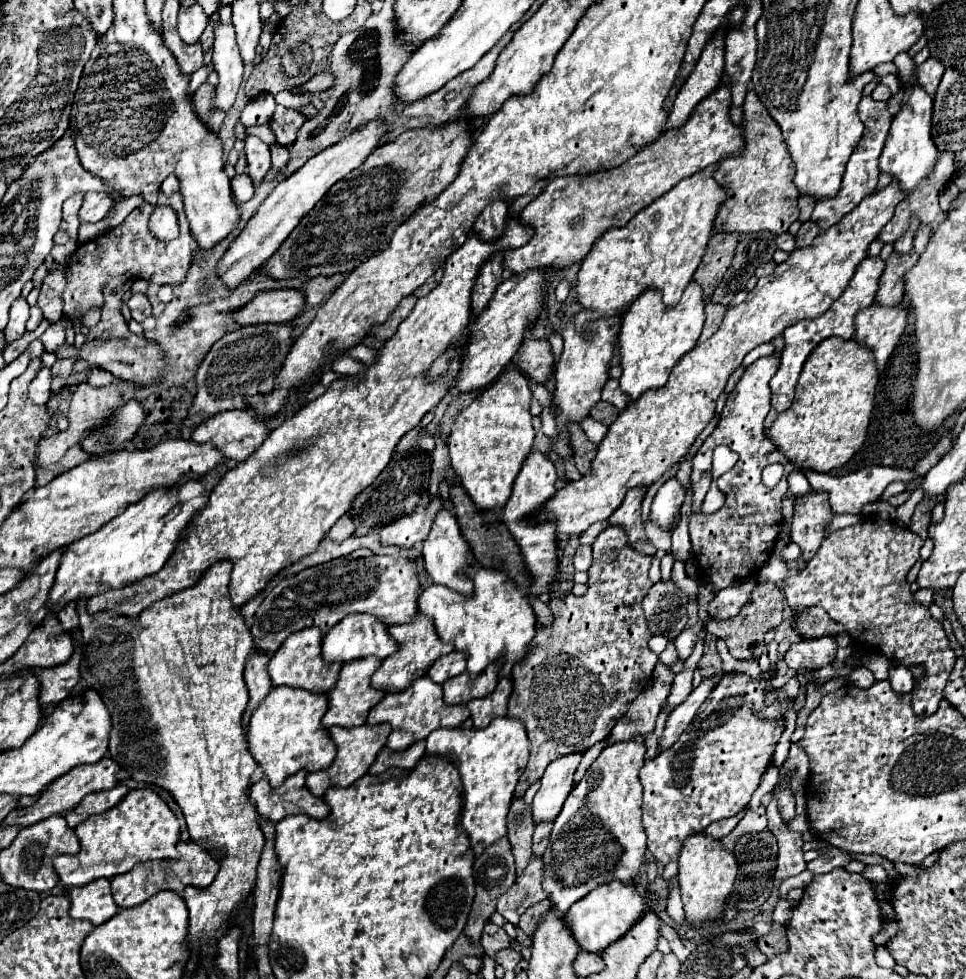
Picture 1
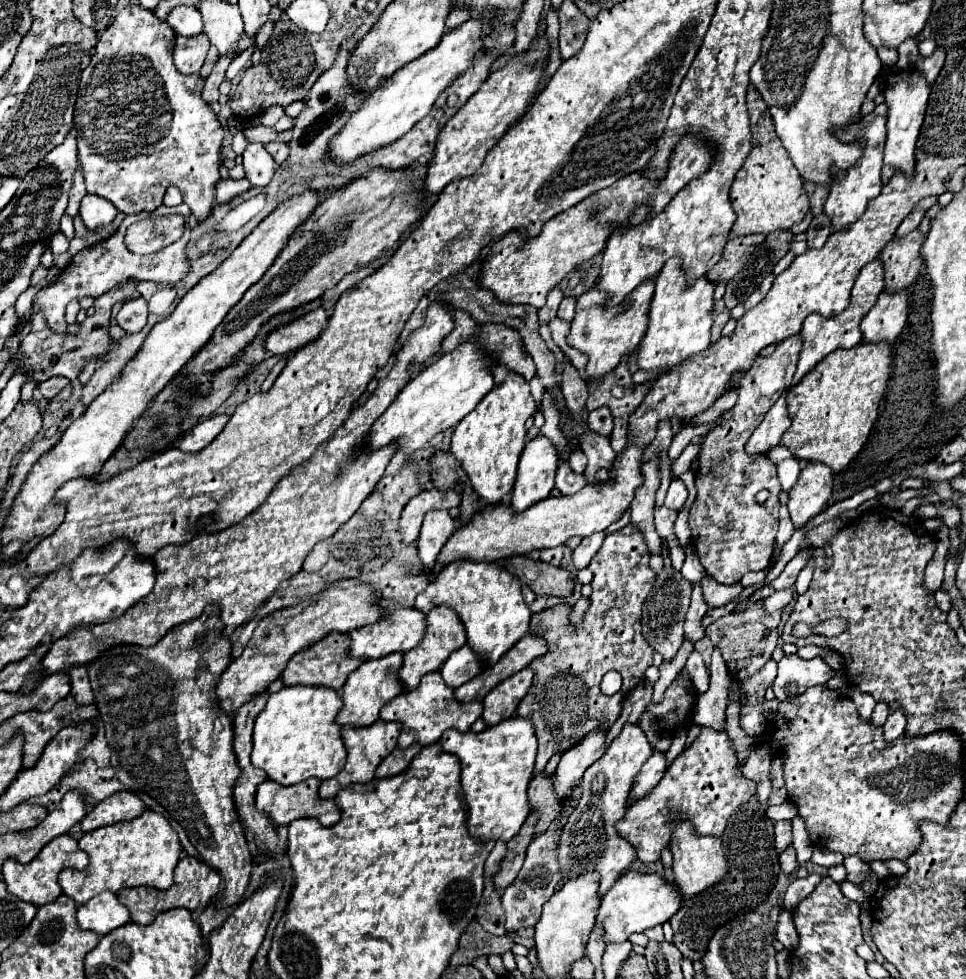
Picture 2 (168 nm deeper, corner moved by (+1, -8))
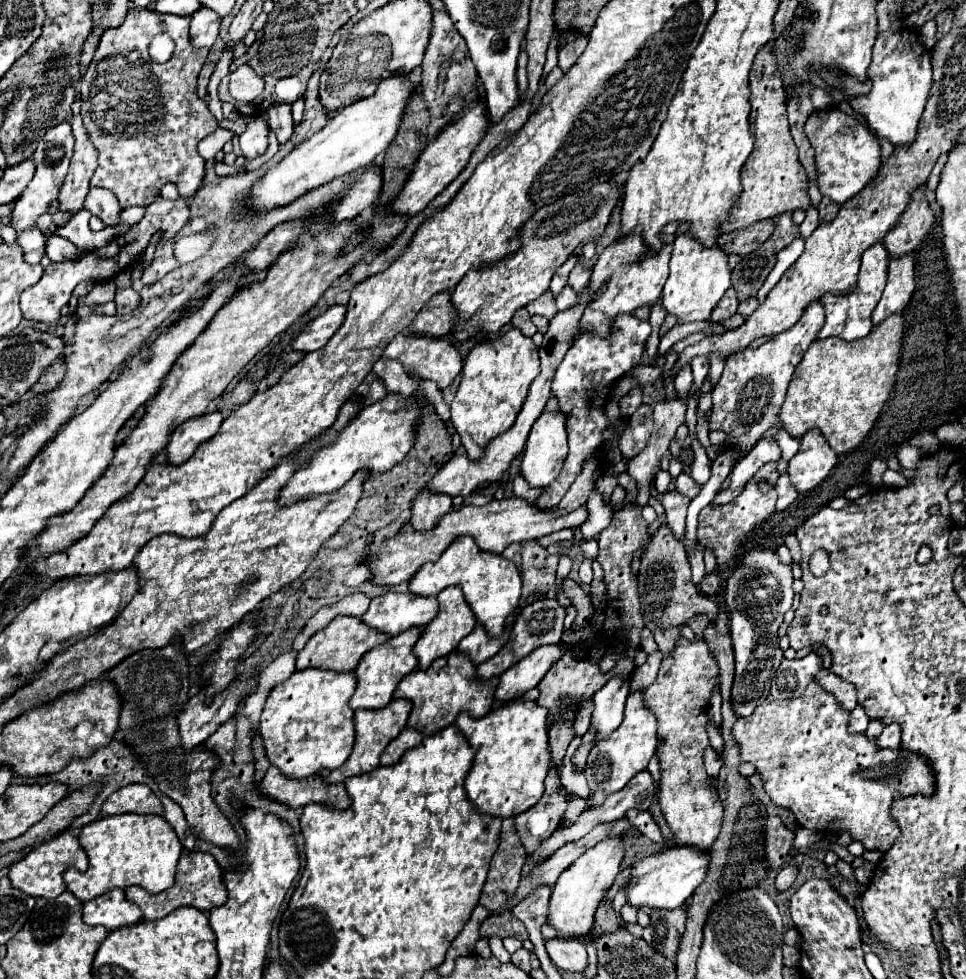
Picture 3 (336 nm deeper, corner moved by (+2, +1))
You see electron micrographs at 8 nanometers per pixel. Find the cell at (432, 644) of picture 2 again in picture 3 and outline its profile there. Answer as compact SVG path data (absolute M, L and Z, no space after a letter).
M449 586L449 588L445 588L445 590L437 596L437 600L439 600L439 604L441 604L441 610L439 610L439 614L427 624L427 628L425 628L425 632L423 632L423 636L421 636L421 640L419 640L419 642L415 644L415 648L413 648L413 650L415 650L415 656L419 656L419 668L421 668L421 670L423 670L423 668L429 668L433 660L451 654L451 652L457 648L459 640L465 638L467 634L471 634L471 630L473 630L475 624L477 624L475 614L471 614L471 608L469 608L467 600L463 600L463 590L461 590L459 586Z

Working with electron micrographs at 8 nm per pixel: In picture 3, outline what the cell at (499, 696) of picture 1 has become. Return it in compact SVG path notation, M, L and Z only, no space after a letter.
M539 646L527 658L523 658L521 662L517 662L515 666L511 666L507 672L501 674L501 682L495 692L495 698L507 702L533 690L543 680L551 664L559 660L559 656L563 656L561 646Z

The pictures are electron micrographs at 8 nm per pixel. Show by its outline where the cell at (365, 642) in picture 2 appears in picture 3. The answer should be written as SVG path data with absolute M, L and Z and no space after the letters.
M387 592L371 600L371 606L361 616L361 620L367 626L385 632L387 636L397 636L413 626L427 626L437 616L437 612L437 598L415 596L411 592Z

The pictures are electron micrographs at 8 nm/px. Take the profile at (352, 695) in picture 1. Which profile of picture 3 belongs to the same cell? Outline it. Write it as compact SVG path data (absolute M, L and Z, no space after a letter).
M413 628L411 632L403 632L403 636L395 636L395 640L387 640L381 646L375 646L373 650L369 650L357 664L355 674L357 674L357 690L351 698L351 708L369 708L369 710L377 710L389 704L389 700L393 698L393 692L397 688L397 684L401 682L403 676L407 676L409 672L413 672L417 668L417 658L413 654L413 646L415 640L419 640L419 636L423 634L423 628Z

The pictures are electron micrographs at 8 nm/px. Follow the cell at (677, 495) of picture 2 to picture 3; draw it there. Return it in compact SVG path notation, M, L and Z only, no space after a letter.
M683 472L683 474L677 478L677 492L681 492L683 496L695 498L695 496L699 494L699 490L701 490L701 486L697 486L697 482L695 482L687 472Z

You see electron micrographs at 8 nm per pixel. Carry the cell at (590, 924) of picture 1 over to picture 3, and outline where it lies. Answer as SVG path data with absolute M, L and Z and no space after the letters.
M673 846L655 856L647 856L633 866L633 882L625 886L625 890L629 892L627 902L637 908L679 908L703 882L703 876L707 874L707 864L711 864L709 850L695 846Z

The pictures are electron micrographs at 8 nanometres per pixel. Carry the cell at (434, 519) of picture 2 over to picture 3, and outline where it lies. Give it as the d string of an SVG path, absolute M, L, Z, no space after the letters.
M417 492L411 500L411 524L419 532L431 530L441 516L451 512L451 496L441 492Z

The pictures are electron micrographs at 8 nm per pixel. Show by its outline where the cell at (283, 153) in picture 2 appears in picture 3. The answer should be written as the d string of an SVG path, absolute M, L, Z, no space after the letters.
M273 104L267 110L269 126L277 134L279 144L285 144L293 134L293 118L291 118L291 106L289 104Z

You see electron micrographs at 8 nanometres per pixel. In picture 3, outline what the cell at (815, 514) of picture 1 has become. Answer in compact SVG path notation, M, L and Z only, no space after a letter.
M815 428L801 438L799 452L793 456L793 460L789 460L787 472L793 486L803 494L825 480L835 464L837 454L831 450L825 436Z

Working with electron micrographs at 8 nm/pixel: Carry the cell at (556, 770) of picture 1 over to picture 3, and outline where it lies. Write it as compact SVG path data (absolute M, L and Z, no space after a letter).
M623 676L611 678L599 692L595 692L593 696L595 710L591 718L591 724L597 726L595 744L611 736L611 732L621 724L627 696L629 696L629 678Z

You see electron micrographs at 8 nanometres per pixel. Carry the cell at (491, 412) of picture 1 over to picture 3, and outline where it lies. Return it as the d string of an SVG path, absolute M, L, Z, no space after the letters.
M509 328L503 336L473 346L465 358L461 384L451 404L453 426L457 428L465 452L471 460L477 460L483 454L489 440L511 428L537 374L539 350L531 338L521 334L519 328Z

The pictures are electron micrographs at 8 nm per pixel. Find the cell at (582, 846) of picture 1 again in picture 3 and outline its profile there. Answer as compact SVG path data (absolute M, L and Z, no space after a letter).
M643 690L631 692L627 698L625 718L621 726L607 740L603 740L603 744L595 744L589 752L585 776L593 792L591 800L595 802L595 806L601 804L609 794L623 790L627 782L635 776L635 772L647 770L649 760L655 756L655 746L657 746L655 732L657 732L657 720L655 714L645 706Z

